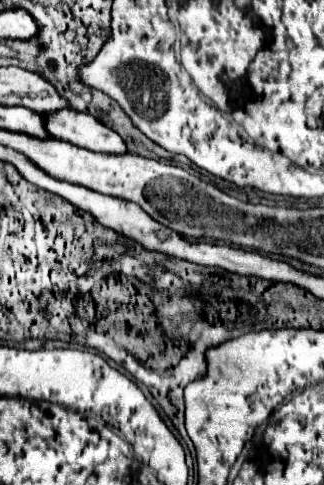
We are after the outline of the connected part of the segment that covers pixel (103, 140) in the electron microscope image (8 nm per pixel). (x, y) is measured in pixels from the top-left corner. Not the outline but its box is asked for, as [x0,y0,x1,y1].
[45,110,127,154]

